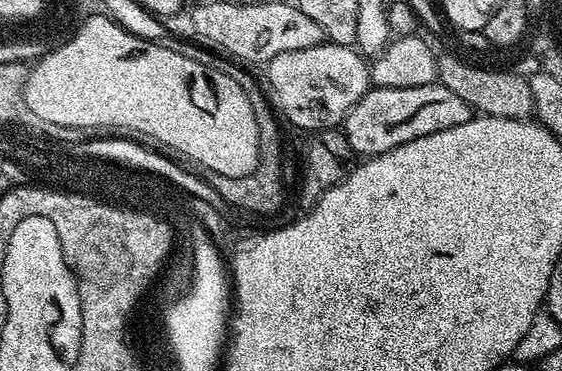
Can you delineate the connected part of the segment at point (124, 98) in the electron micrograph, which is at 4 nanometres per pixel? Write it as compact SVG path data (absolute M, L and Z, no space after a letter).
M106 19L87 25L82 35L72 37L63 47L39 58L30 67L26 82L28 109L36 118L62 128L123 127L147 135L163 148L179 150L193 160L227 177L244 177L256 169L258 160L256 118L240 85L216 69L166 49L160 42L133 36L110 27Z

